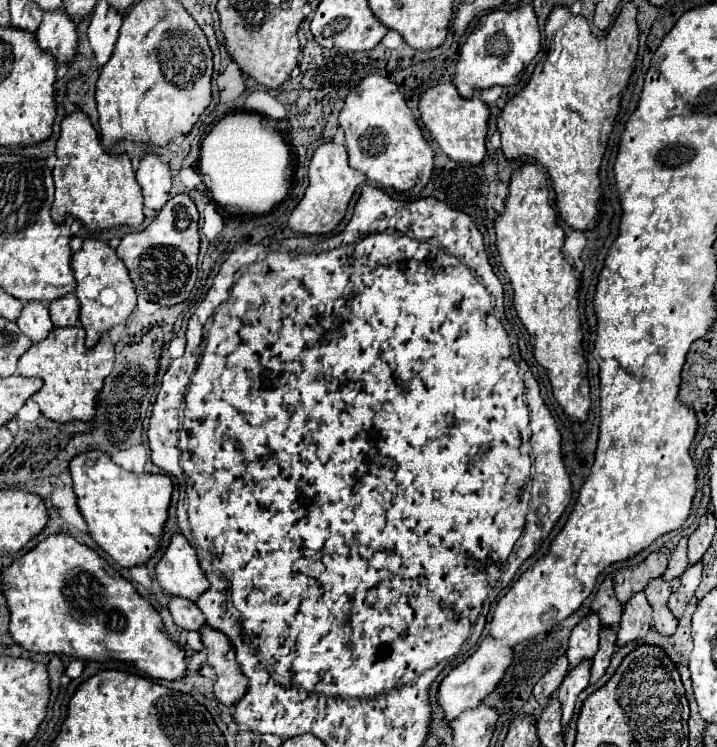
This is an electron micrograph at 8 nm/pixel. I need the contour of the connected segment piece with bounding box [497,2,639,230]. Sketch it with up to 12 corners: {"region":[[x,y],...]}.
{"region":[[625,4],[595,38],[553,8],[541,72],[497,122],[505,158],[547,168],[593,230],[599,168],[635,70]]}

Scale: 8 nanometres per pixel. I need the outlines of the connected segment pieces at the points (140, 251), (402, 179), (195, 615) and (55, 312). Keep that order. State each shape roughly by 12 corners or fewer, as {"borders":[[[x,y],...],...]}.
{"borders":[[[187,194],[127,234],[117,256],[137,296],[187,300],[199,214]],[[361,80],[339,114],[349,166],[421,192],[433,148],[397,84]],[[171,596],[173,622],[199,632],[207,626],[203,612],[191,600]],[[71,292],[49,304],[57,328],[79,322],[79,302]]]}

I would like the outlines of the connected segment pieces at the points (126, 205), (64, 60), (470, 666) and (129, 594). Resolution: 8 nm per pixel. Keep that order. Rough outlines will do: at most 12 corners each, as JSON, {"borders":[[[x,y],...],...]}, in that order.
{"borders":[[[81,110],[61,122],[55,224],[143,224],[131,160]],[[65,10],[45,12],[37,44],[71,64],[77,32]],[[491,638],[447,674],[437,700],[449,722],[497,688],[513,662]],[[55,534],[3,570],[29,652],[137,662],[185,652],[97,552]]]}

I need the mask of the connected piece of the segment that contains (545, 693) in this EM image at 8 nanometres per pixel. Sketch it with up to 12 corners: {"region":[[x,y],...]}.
{"region":[[567,658],[535,684],[535,700],[545,706],[567,676]]}

